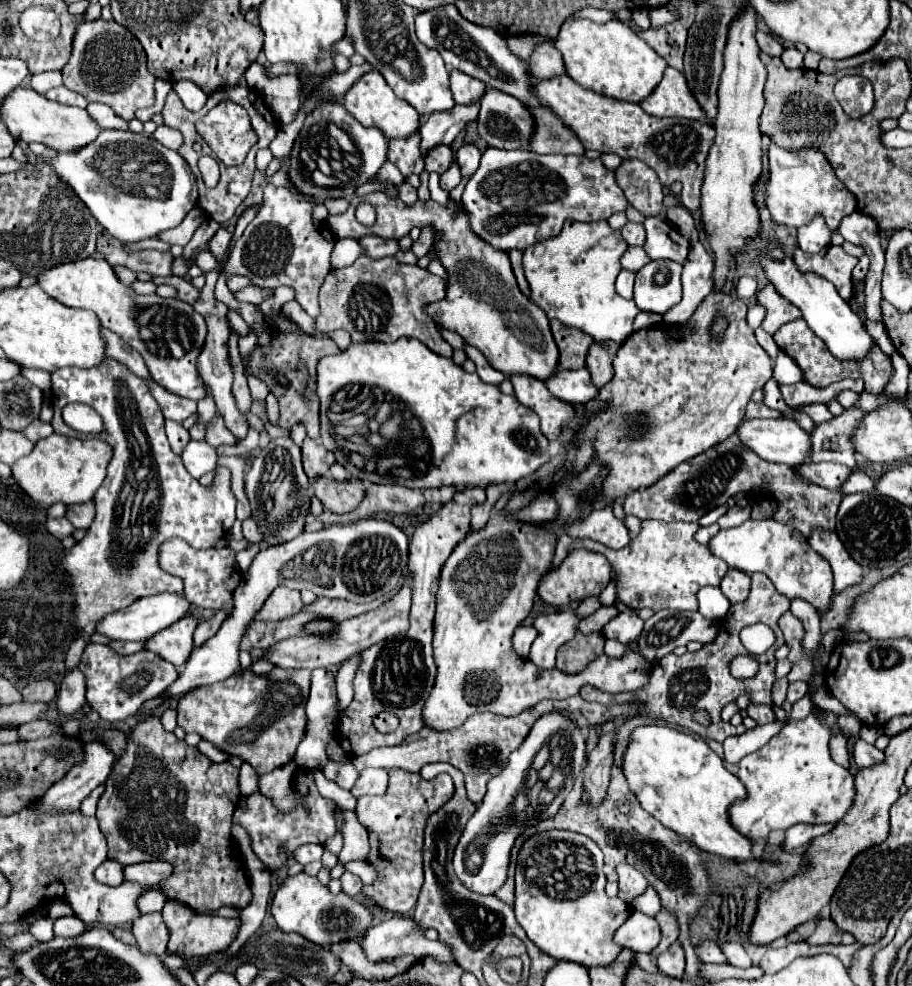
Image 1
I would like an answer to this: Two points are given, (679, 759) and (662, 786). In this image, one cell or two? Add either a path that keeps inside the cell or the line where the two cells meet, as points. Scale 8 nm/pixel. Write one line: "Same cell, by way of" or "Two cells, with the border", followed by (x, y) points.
Same cell, by way of (667, 760)

